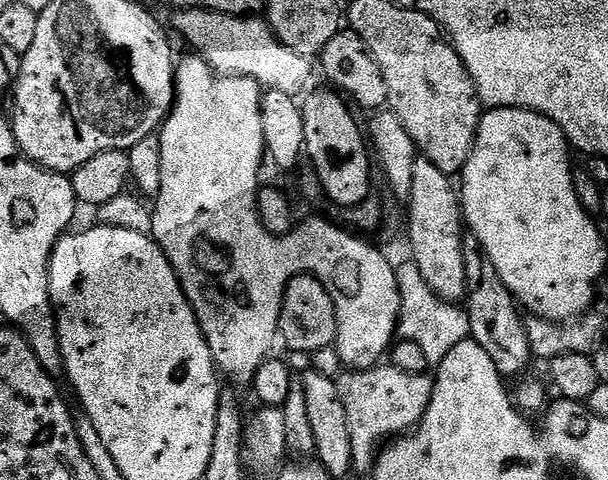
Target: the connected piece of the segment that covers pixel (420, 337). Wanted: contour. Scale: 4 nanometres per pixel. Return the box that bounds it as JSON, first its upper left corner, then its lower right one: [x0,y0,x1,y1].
[396,260,470,366]

